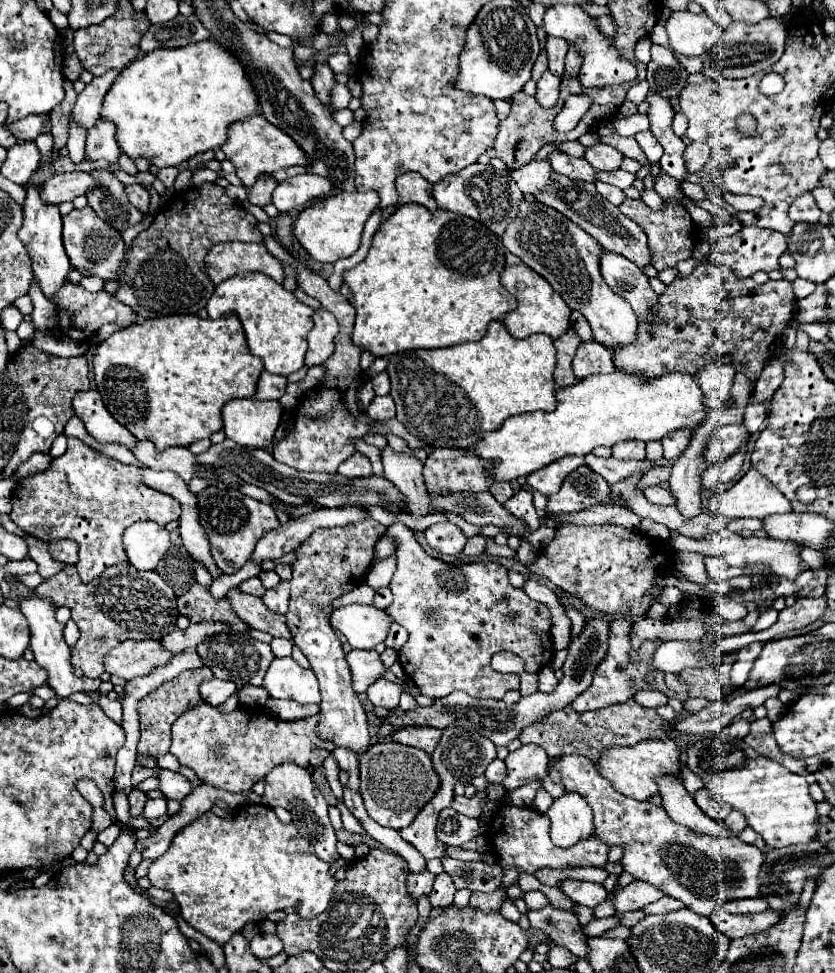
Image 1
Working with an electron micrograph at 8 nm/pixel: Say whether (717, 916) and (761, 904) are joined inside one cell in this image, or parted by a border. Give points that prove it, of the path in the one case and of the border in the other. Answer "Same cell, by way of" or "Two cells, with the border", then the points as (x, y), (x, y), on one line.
Two cells, with the border (723, 909), (727, 911), (727, 913), (750, 915), (755, 913), (762, 913), (763, 911), (766, 911), (768, 907)

